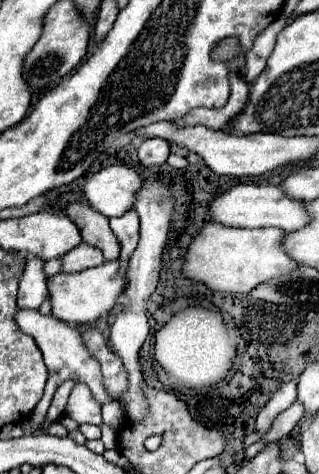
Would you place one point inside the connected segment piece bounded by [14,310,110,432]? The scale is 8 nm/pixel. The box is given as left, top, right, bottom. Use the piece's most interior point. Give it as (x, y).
(66, 357)

